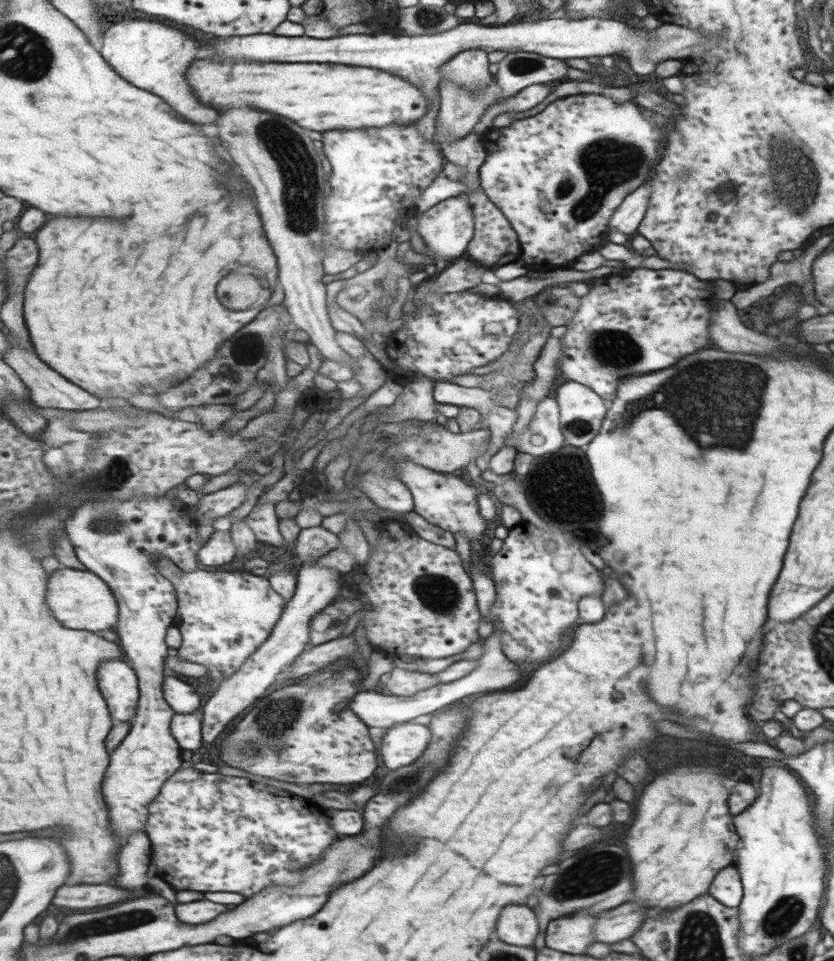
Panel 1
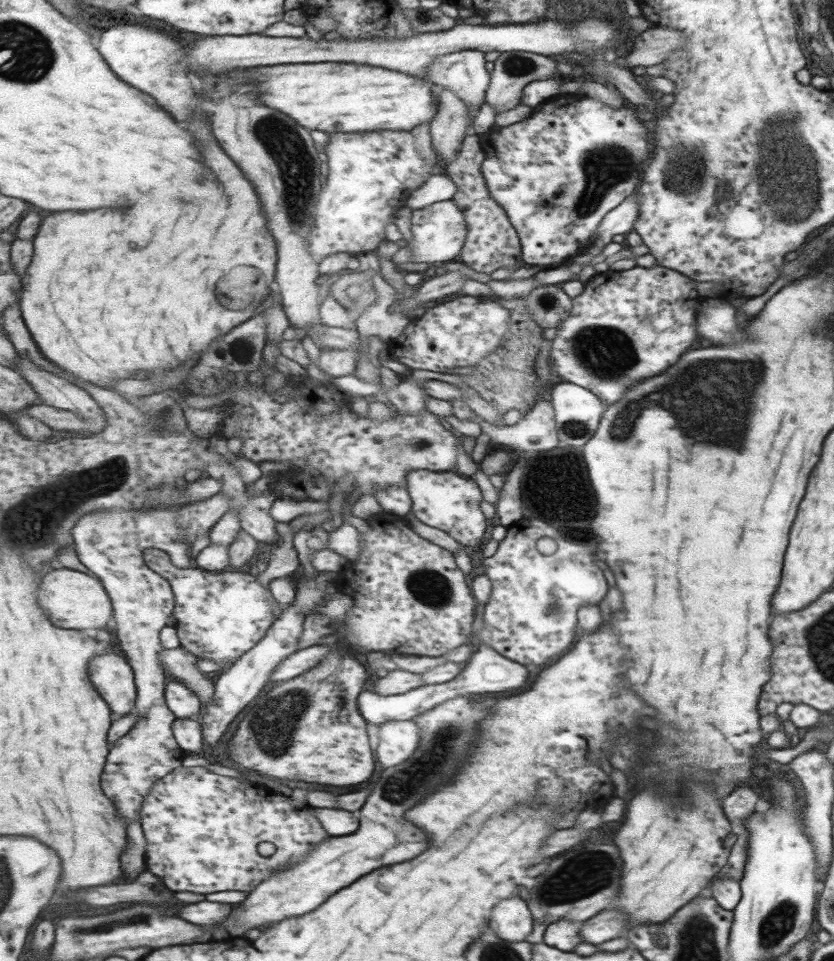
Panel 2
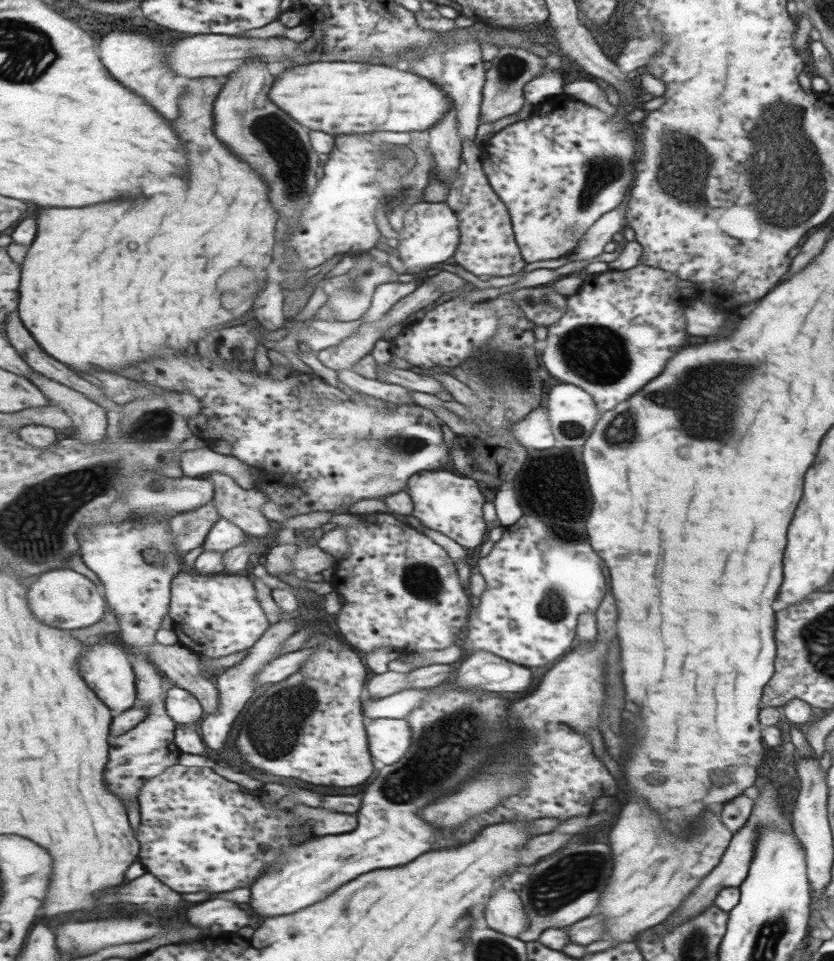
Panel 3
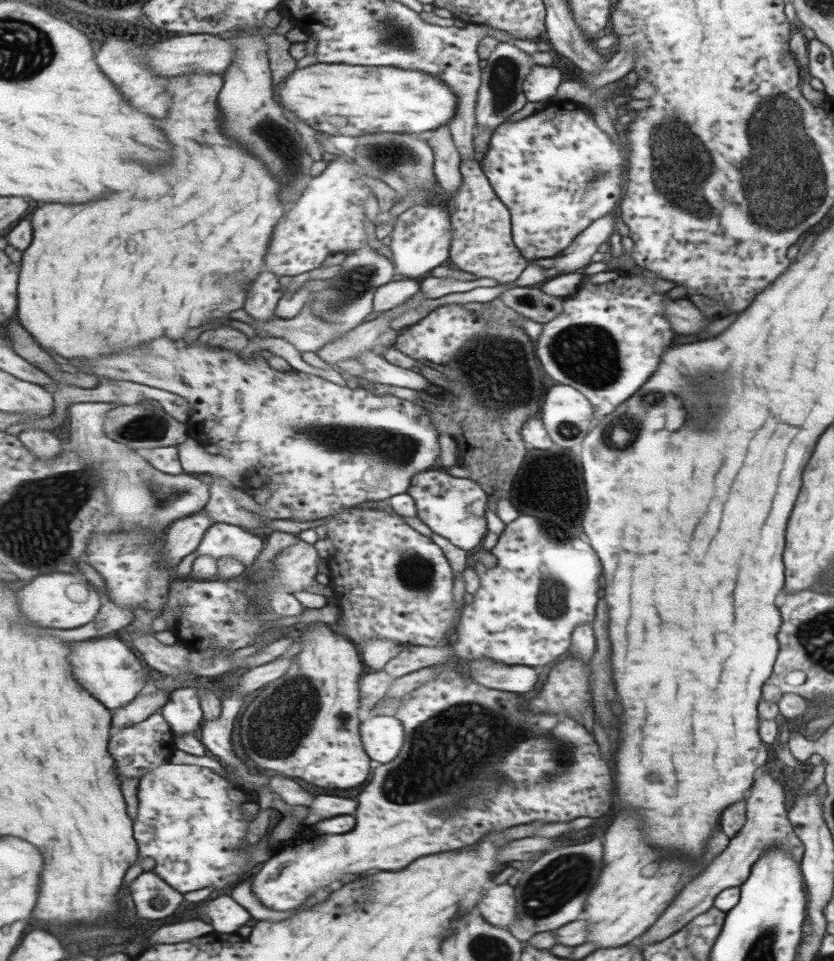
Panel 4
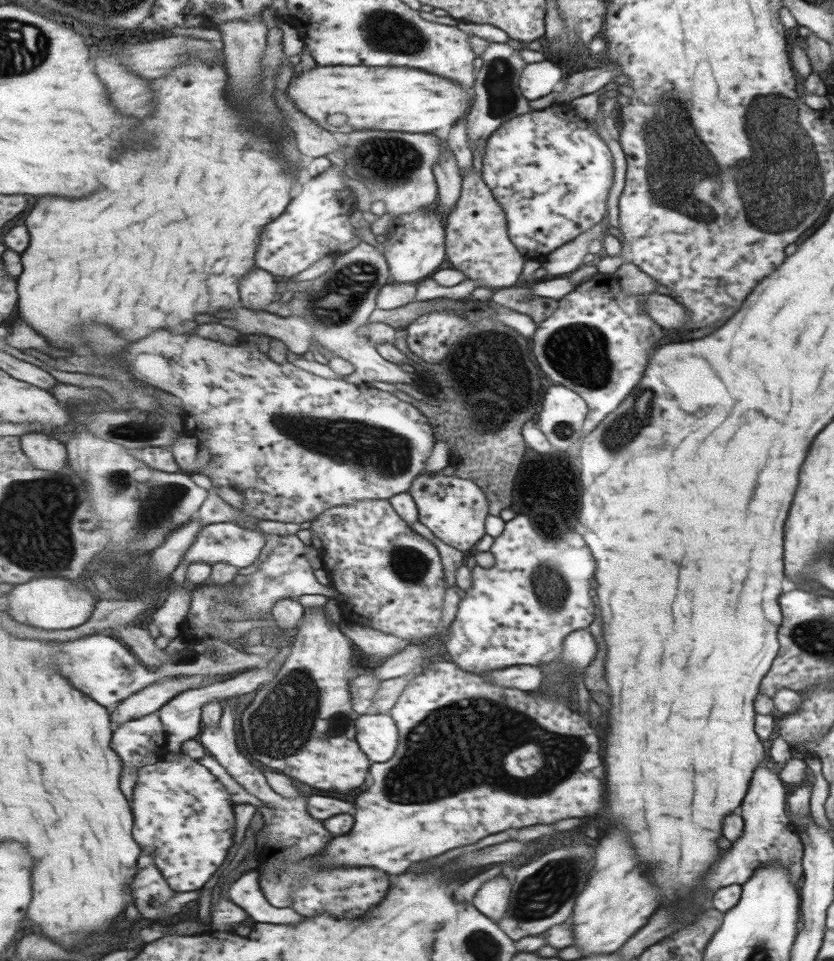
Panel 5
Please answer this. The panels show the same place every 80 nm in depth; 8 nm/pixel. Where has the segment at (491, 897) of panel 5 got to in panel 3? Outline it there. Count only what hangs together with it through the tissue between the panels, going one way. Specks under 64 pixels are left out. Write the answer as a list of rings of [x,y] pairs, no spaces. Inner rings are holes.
[[[499,890],[487,906],[487,922],[493,930],[499,930],[507,936],[521,936],[529,928],[529,917],[521,896],[515,890]]]

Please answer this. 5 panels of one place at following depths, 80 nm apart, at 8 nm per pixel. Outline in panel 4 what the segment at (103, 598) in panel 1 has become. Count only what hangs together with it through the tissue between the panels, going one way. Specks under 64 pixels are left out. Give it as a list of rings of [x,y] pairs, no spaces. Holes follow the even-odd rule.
[[[53,573],[39,576],[31,582],[23,582],[18,594],[21,610],[26,617],[47,628],[69,630],[89,625],[102,609],[101,594],[91,582],[81,578],[79,574]]]

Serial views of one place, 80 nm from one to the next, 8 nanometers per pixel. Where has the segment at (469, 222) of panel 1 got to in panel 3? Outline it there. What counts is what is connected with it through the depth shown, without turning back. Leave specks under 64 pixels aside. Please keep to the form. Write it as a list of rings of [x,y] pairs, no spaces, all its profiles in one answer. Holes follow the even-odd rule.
[[[421,200],[415,202],[407,210],[403,217],[403,228],[397,236],[397,250],[399,258],[407,272],[422,278],[427,268],[447,262],[454,258],[457,247],[461,242],[462,230],[460,218],[456,213],[456,206],[450,202],[431,203]]]

